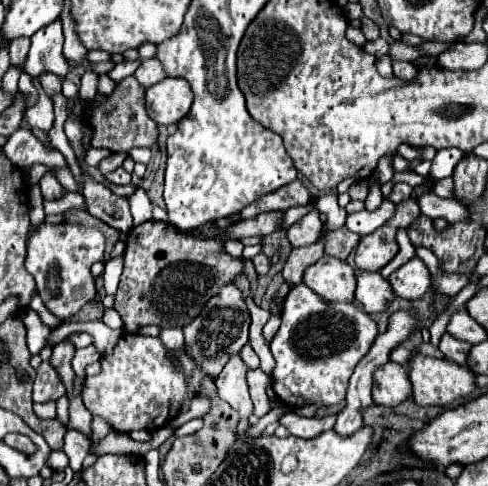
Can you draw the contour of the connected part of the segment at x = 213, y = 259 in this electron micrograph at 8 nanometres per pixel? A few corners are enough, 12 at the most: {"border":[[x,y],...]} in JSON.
{"border":[[269,211],[197,237],[163,221],[127,233],[123,331],[189,325],[243,273],[225,243]]}

